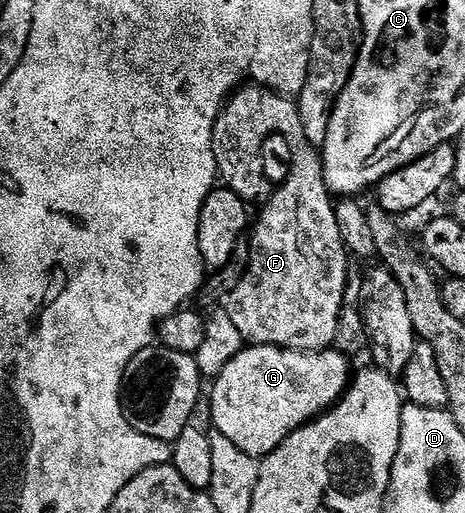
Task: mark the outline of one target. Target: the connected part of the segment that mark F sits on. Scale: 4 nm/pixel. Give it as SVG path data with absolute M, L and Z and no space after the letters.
M265 88L255 91L259 93L253 94L252 97L243 92L236 91L231 94L213 127L211 150L215 156L218 180L243 201L254 203L259 197L259 188L265 185L262 145L267 137L273 135L287 139L292 151L292 167L288 178L268 199L259 222L256 225L254 222L250 230L251 258L248 269L237 289L227 298L225 310L243 336L244 342L252 345L276 345L278 349L300 349L303 353L318 353L319 350L330 349L336 344L339 316L345 311L343 296L347 289L349 268L349 254L341 239L333 197L325 183L322 154L306 138L298 104L290 96Z

